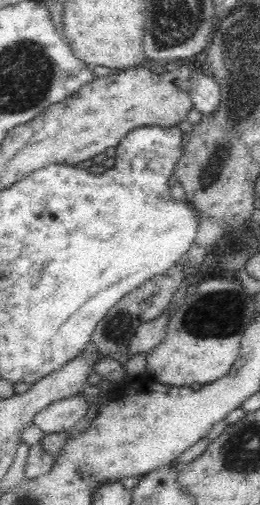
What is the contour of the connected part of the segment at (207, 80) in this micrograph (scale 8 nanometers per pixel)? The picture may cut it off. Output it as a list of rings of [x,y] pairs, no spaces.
[[[199,70],[190,78],[190,99],[195,110],[203,115],[213,114],[221,98],[220,86],[213,77],[205,76]]]

